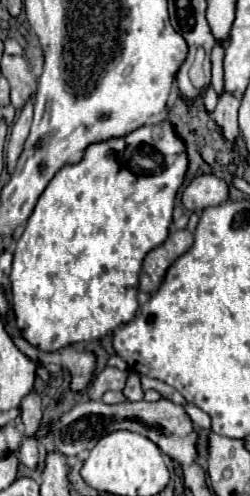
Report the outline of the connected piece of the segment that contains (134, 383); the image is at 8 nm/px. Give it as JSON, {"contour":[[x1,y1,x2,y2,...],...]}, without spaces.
{"contour":[[131,373,131,375,127,377,127,385,125,385,123,393,127,395,127,399,129,399,129,401,141,401,141,399,143,399,143,389,141,389,139,375]]}

